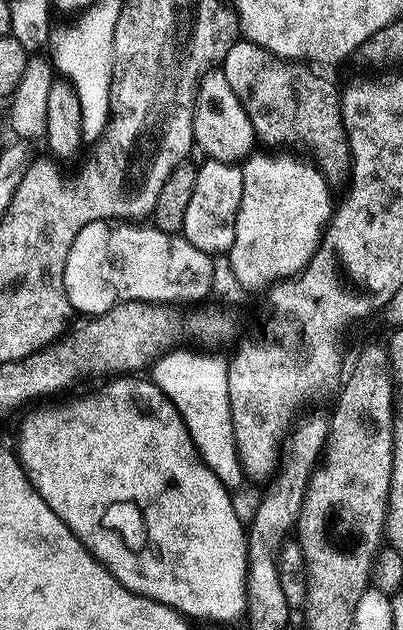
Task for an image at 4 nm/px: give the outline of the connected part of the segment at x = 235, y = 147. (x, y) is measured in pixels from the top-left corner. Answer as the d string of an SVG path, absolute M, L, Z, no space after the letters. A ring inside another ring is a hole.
M213 70L200 80L200 89L196 91L192 139L195 147L201 148L205 152L203 155L210 160L239 165L253 155L256 132L250 126L250 118L238 102L234 90L230 90L230 82L226 82L223 71Z

